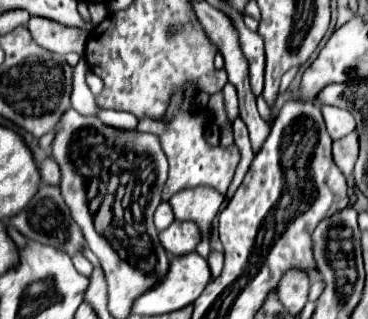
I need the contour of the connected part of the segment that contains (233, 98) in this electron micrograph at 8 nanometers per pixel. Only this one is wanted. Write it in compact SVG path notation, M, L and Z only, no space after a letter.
M225 84L223 96L225 96L227 118L229 118L229 122L235 122L235 118L239 118L239 106L237 106L237 92L235 92L235 88L231 84Z

